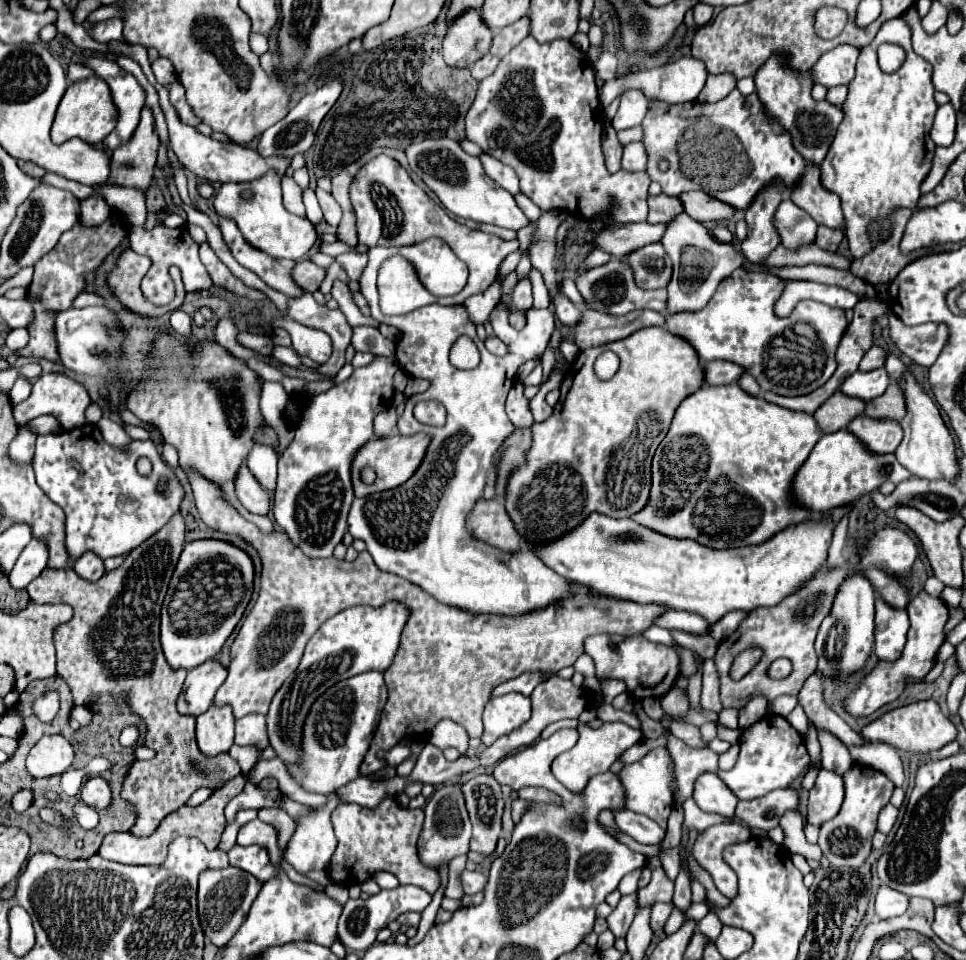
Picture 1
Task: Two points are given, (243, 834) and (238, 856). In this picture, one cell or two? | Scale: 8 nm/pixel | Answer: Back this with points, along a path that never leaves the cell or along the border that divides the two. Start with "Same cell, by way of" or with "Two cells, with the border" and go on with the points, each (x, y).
Two cells, with the border (237, 844), (244, 847), (250, 845), (266, 847), (275, 868), (279, 870)

